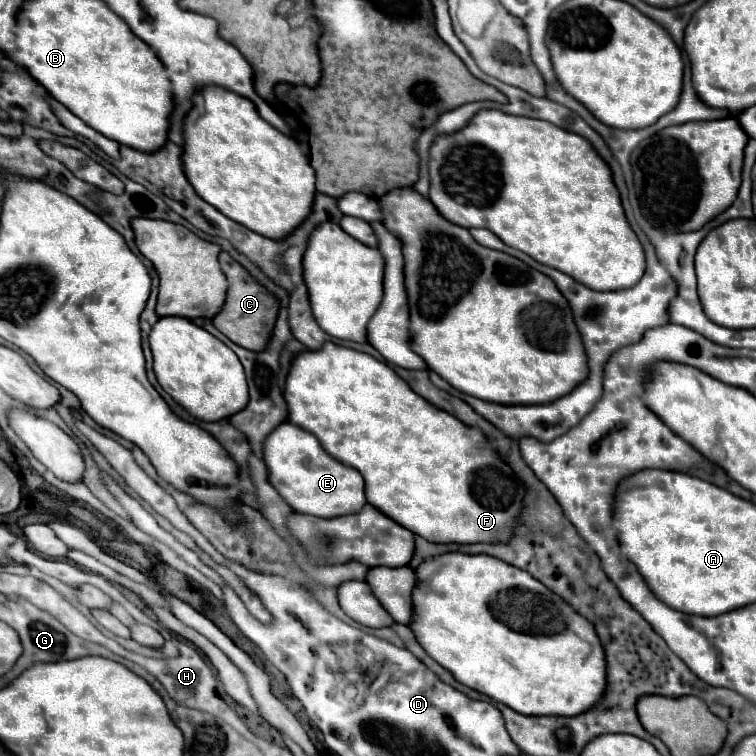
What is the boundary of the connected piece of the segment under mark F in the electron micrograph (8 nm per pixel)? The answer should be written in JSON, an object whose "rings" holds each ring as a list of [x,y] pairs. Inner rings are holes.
{"rings":[[[336,344],[302,352],[292,362],[284,400],[288,404],[288,420],[312,432],[336,460],[360,470],[366,480],[368,504],[374,504],[376,510],[400,526],[436,544],[492,544],[512,540],[516,520],[524,506],[524,484],[512,468],[500,460],[500,454],[480,428],[468,428],[452,414],[418,396],[384,362],[366,352]]]}

